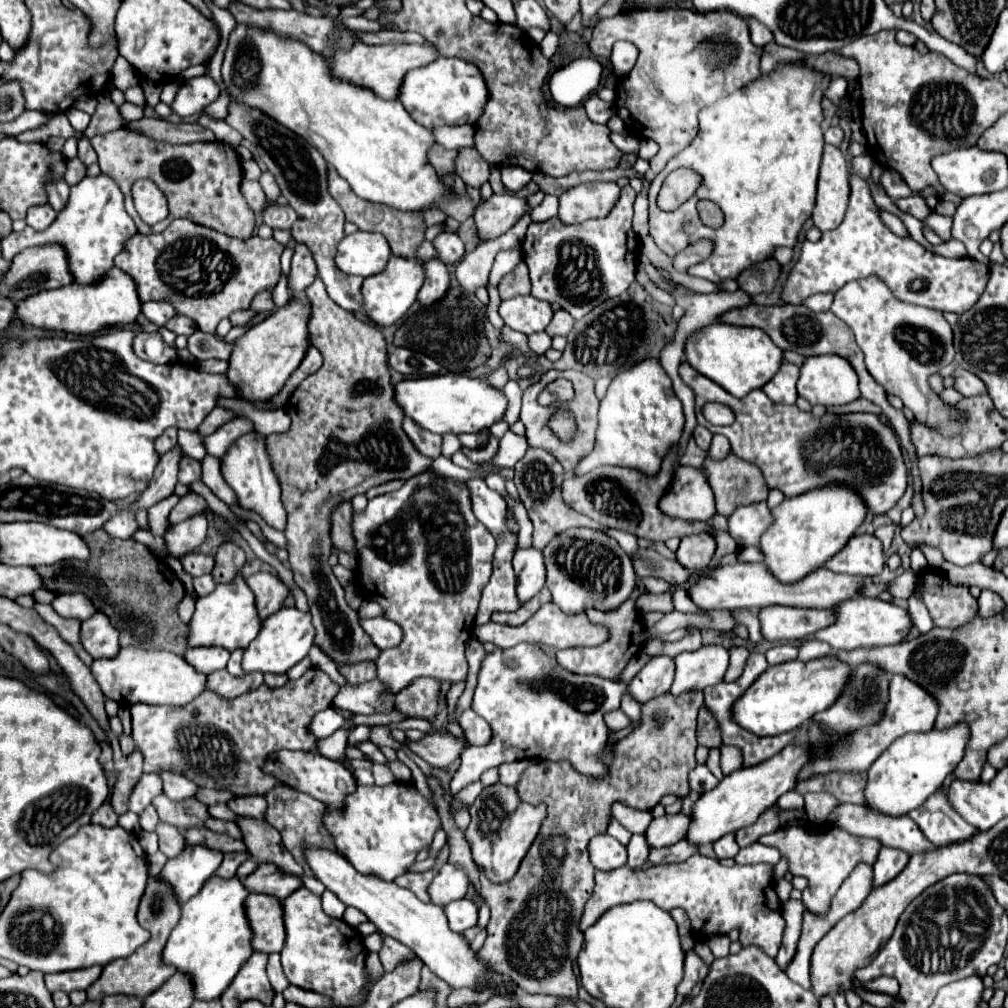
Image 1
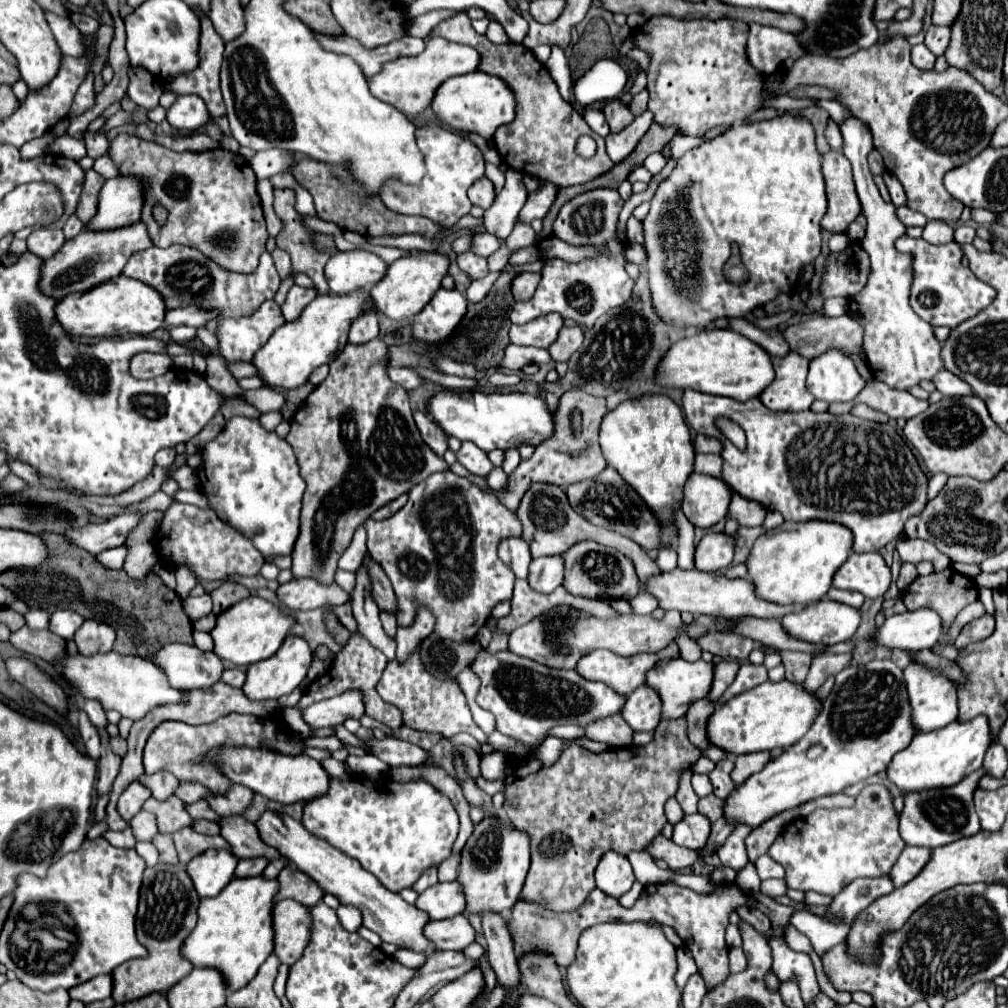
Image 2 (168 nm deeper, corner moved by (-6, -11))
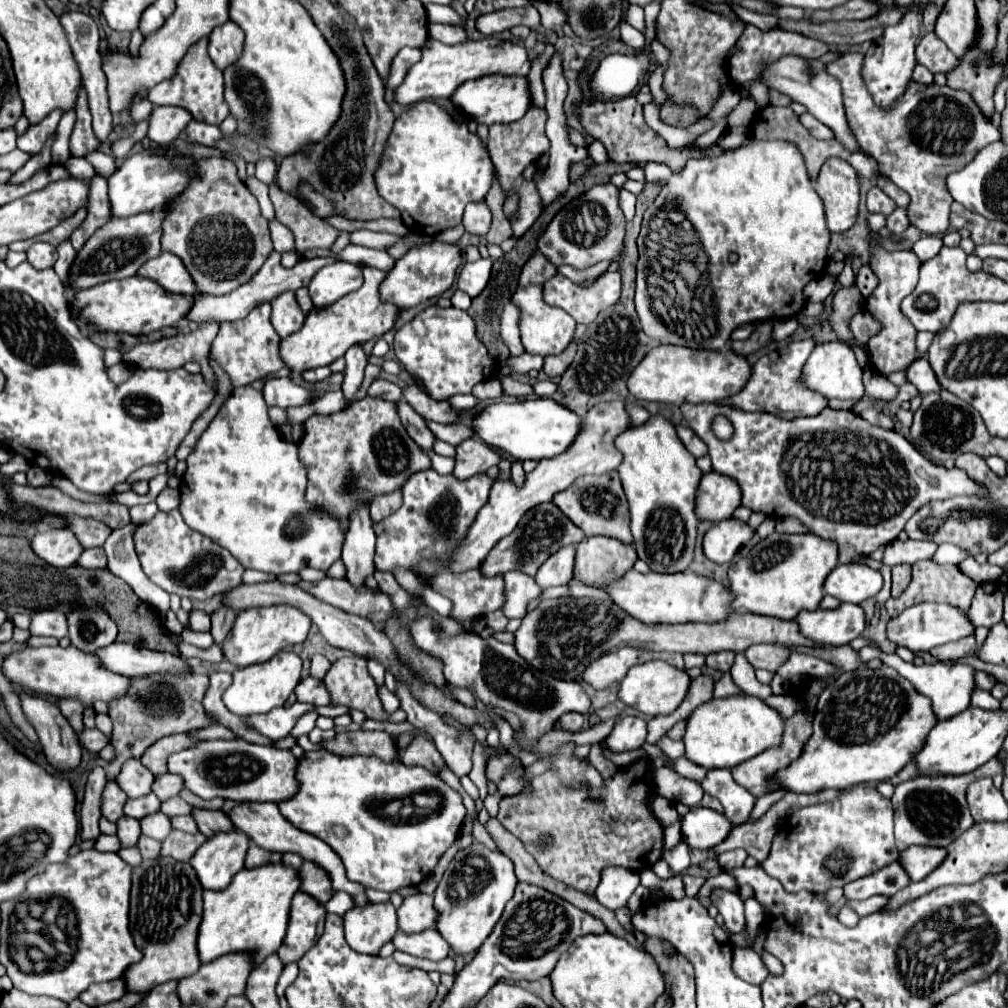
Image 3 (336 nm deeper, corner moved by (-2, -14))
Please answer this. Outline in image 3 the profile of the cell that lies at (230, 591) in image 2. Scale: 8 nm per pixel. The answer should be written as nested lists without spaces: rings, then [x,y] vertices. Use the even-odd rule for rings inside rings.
[[[220,606],[214,614],[212,614],[212,638],[214,638],[214,644],[222,644],[226,640],[226,636],[230,634],[232,630],[232,624],[234,624],[234,618],[236,614],[232,614],[230,610],[224,610],[224,606]]]

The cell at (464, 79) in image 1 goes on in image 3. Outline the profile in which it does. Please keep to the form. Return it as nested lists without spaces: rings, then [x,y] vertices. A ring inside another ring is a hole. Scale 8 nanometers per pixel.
[[[484,76],[484,78],[476,78],[472,82],[464,82],[464,86],[460,86],[460,90],[456,90],[456,94],[452,94],[452,102],[462,108],[472,120],[476,120],[478,124],[510,124],[520,120],[528,108],[532,106],[532,94],[530,94],[530,84],[528,78],[522,76]]]

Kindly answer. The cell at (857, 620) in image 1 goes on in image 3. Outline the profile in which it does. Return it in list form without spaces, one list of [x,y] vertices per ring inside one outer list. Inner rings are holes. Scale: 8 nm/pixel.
[[[918,604],[918,606],[912,606],[912,608],[904,610],[900,616],[890,620],[888,638],[894,644],[906,646],[912,652],[920,652],[920,650],[928,652],[934,646],[972,636],[974,630],[976,630],[976,626],[970,622],[968,614],[960,608],[954,608],[950,604]]]

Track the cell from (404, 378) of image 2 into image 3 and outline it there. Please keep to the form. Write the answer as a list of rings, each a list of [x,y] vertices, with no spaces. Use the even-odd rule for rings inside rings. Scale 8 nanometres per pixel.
[[[374,380],[374,382],[370,384],[370,388],[366,390],[366,394],[372,396],[372,398],[382,398],[382,400],[386,400],[386,402],[398,402],[398,400],[402,400],[400,390],[402,390],[400,386],[392,384],[392,382],[388,382],[388,380]]]

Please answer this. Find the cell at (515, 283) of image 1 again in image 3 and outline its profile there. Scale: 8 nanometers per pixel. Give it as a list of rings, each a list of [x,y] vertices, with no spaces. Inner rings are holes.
[[[534,252],[532,258],[524,264],[522,274],[520,274],[520,284],[528,286],[528,284],[544,284],[548,282],[552,276],[556,274],[556,266],[542,254],[542,252]]]

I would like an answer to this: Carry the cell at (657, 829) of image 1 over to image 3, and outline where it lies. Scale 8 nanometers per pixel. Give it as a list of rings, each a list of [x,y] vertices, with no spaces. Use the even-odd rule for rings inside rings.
[[[690,808],[682,822],[682,840],[692,848],[714,848],[730,836],[732,824],[722,812]]]

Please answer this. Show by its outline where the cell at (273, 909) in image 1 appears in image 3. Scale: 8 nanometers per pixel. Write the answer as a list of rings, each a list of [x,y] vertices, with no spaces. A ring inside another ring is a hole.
[[[298,890],[292,900],[288,932],[278,950],[278,956],[284,964],[298,962],[318,942],[324,918],[326,908],[320,902],[316,902],[310,894]]]

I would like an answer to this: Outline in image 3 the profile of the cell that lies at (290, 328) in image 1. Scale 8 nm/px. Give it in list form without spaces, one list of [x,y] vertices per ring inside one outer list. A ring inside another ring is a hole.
[[[364,266],[362,272],[364,272],[364,284],[358,290],[346,294],[344,298],[340,298],[338,302],[334,302],[324,310],[312,308],[312,312],[306,316],[304,326],[296,334],[290,334],[286,340],[280,342],[280,356],[284,358],[284,364],[292,372],[304,372],[310,368],[328,366],[336,358],[344,356],[348,348],[364,344],[372,338],[380,338],[382,334],[392,330],[400,310],[390,302],[380,300],[378,288],[386,278],[386,272],[370,266]]]

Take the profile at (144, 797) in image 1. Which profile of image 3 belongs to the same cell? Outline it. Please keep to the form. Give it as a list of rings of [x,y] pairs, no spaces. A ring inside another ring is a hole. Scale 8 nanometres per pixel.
[[[108,782],[102,794],[102,816],[108,818],[110,822],[118,822],[118,818],[124,816],[122,808],[124,808],[126,798],[128,796],[124,794],[124,790],[116,788],[114,782]]]

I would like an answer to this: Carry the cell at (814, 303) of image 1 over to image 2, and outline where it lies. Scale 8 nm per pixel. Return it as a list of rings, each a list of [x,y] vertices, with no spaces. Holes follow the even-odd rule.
[[[841,297],[827,299],[821,310],[821,315],[826,317],[838,317],[848,312],[848,300]]]

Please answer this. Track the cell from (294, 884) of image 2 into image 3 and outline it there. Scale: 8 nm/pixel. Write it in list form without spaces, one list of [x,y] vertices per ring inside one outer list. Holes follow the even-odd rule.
[[[304,862],[300,868],[300,878],[302,878],[302,890],[312,894],[320,904],[326,904],[334,896],[332,882],[326,870],[322,870],[318,864]]]

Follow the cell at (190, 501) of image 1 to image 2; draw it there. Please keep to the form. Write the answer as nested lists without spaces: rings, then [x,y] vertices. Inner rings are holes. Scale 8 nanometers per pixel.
[[[174,503],[160,525],[158,537],[158,553],[170,565],[188,565],[196,577],[202,581],[226,579],[230,575],[256,575],[264,565],[262,553],[254,547],[252,539],[242,535],[232,525],[224,523],[216,517],[212,509],[200,509],[196,505]]]

